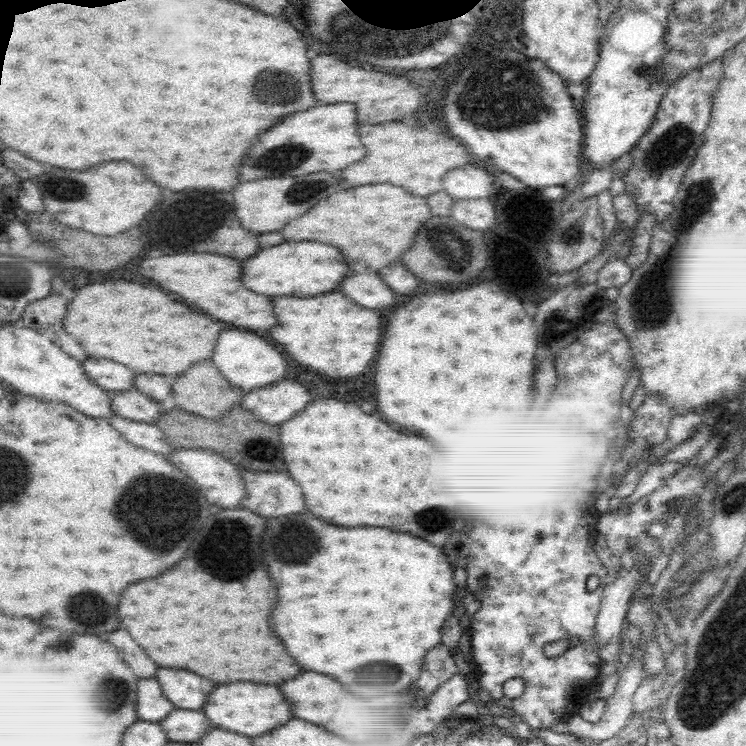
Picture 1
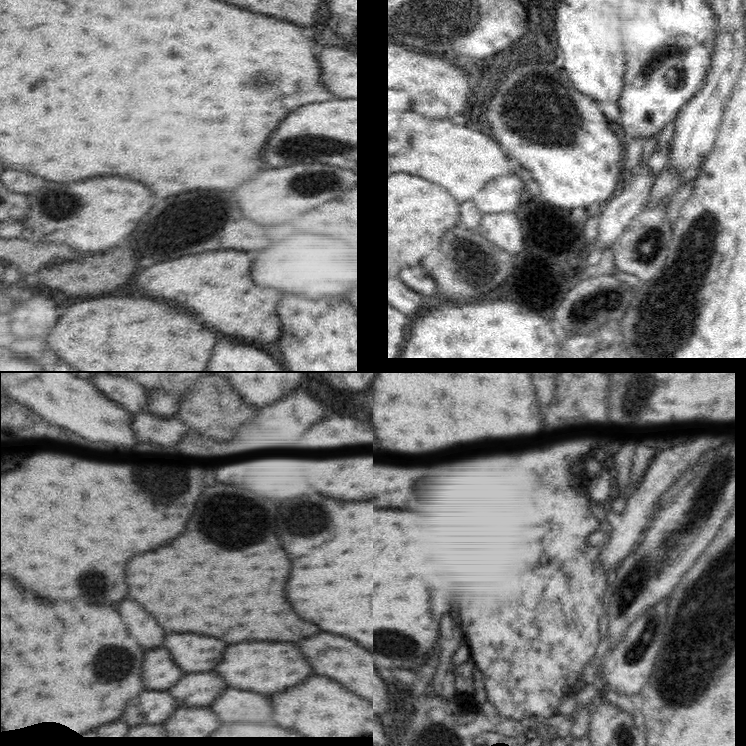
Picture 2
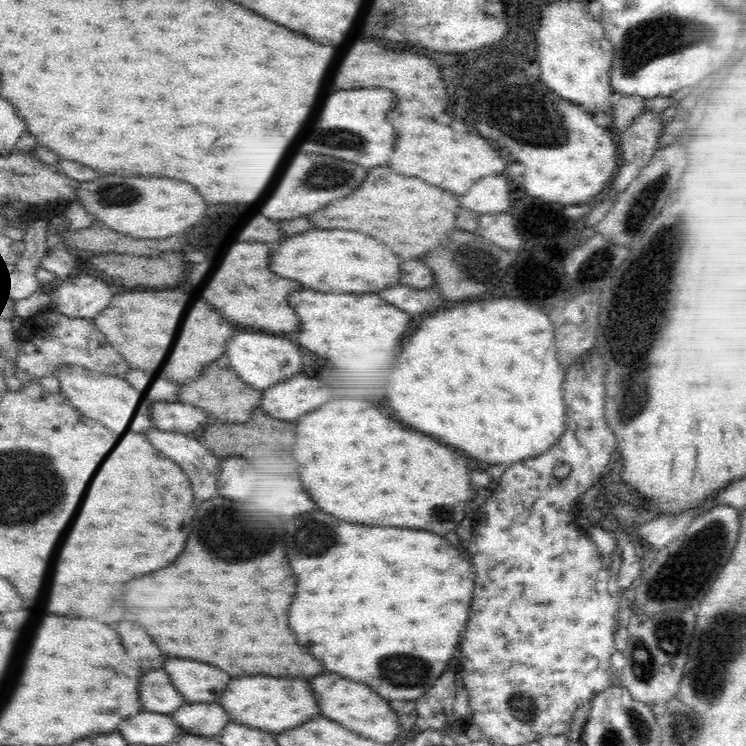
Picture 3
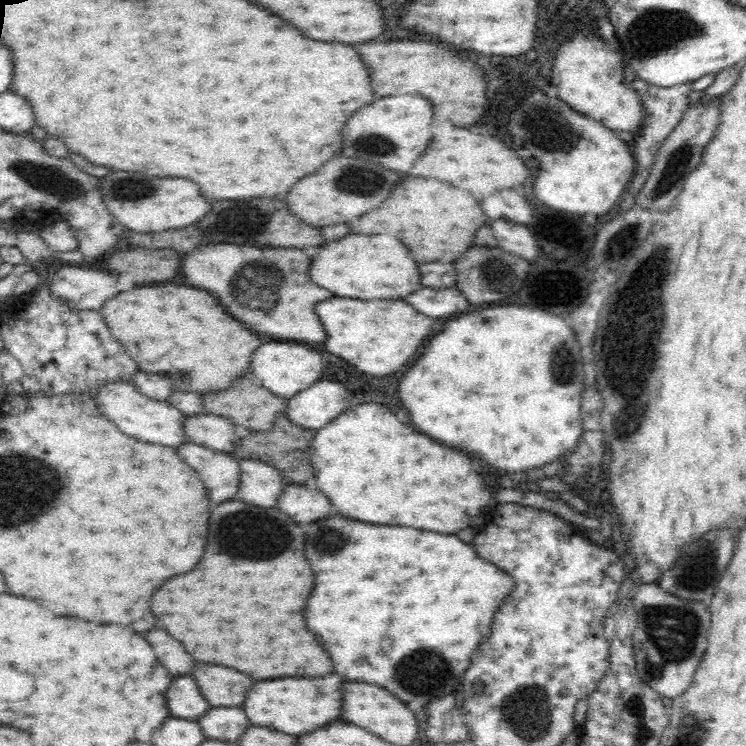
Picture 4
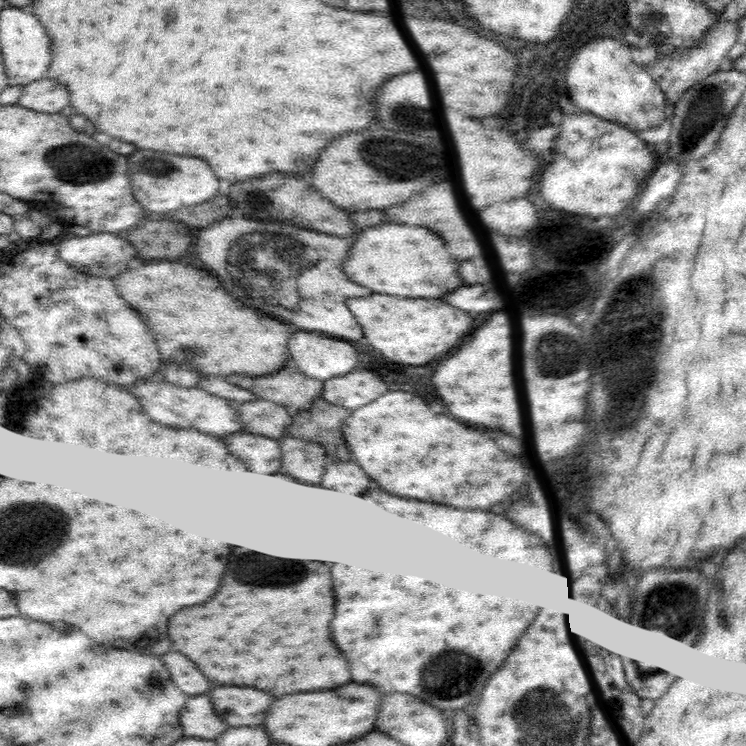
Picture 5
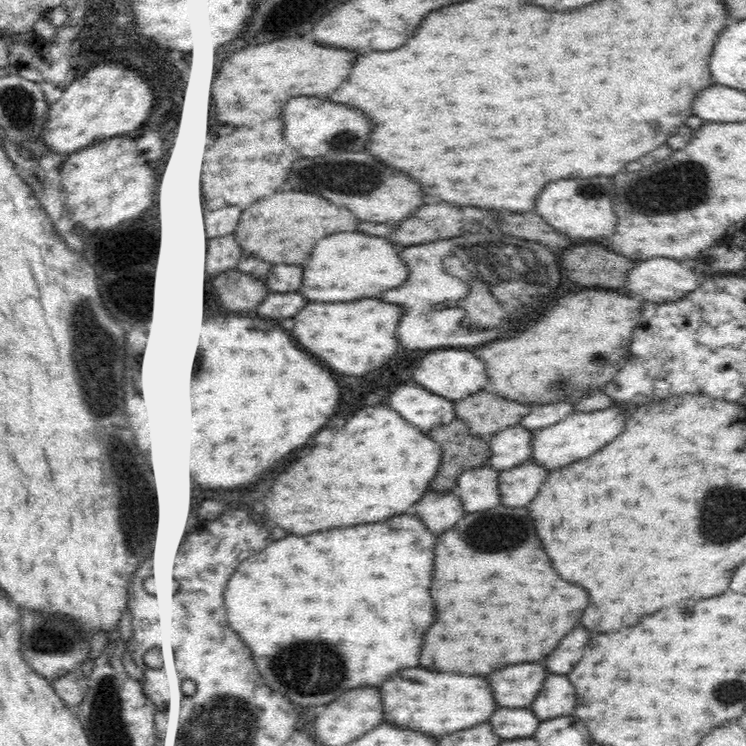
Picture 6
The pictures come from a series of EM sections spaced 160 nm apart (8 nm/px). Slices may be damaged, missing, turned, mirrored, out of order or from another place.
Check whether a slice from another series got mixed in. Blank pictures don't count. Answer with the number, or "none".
none

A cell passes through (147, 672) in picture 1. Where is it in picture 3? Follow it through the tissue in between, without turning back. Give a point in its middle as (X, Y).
(139, 646)

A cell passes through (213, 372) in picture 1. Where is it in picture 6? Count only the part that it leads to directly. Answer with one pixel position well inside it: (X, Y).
(485, 413)

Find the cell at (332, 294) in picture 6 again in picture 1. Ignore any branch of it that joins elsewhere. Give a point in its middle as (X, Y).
(308, 270)

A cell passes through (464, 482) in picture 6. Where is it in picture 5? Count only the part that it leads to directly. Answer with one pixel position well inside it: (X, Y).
(304, 460)

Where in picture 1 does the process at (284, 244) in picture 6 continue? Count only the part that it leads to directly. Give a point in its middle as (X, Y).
(373, 225)

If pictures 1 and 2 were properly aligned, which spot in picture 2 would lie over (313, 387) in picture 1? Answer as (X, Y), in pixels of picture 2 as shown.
(313, 400)

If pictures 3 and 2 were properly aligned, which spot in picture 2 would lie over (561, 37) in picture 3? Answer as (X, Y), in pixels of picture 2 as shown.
(587, 42)

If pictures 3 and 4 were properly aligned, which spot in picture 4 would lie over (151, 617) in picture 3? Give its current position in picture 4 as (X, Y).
(166, 625)

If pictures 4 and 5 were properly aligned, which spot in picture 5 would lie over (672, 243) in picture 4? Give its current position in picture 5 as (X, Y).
(680, 228)

